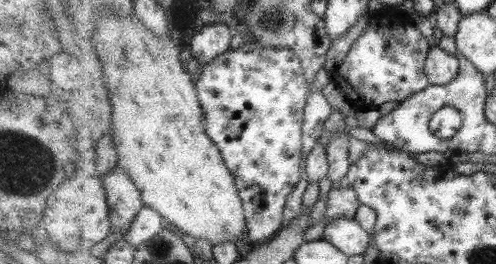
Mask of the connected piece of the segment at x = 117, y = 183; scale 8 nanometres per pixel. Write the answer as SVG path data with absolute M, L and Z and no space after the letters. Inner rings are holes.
M116 166L101 178L107 188L107 199L111 208L112 236L106 244L108 246L124 238L132 220L138 216L145 204L140 189L122 167Z

